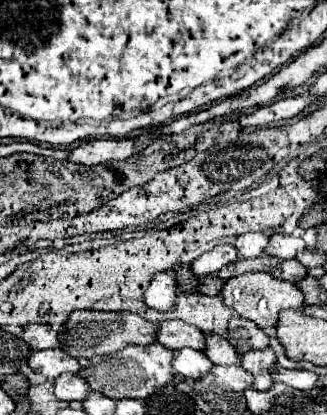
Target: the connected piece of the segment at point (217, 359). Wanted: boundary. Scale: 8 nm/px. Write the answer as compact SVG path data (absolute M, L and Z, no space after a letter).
M207 335L207 341L205 341L205 351L203 351L211 363L215 365L239 365L239 355L237 351L227 343L225 337L219 337L219 335Z

